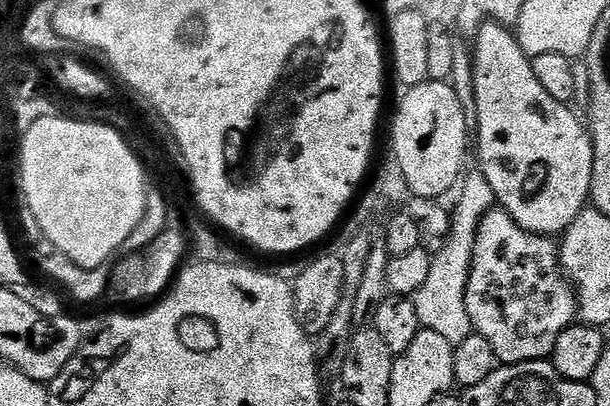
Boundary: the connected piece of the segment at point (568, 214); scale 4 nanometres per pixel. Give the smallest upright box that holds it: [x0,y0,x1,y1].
[472,21,594,235]

